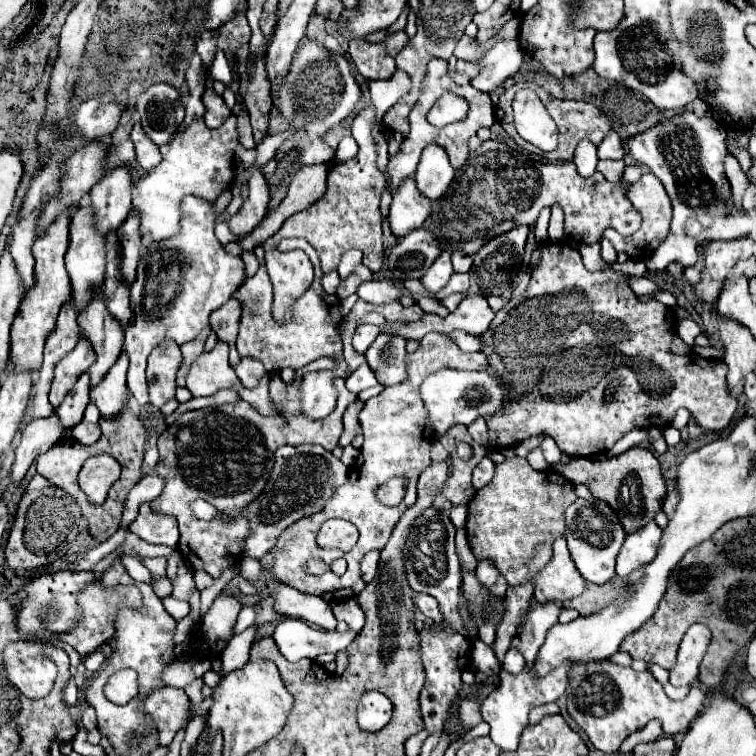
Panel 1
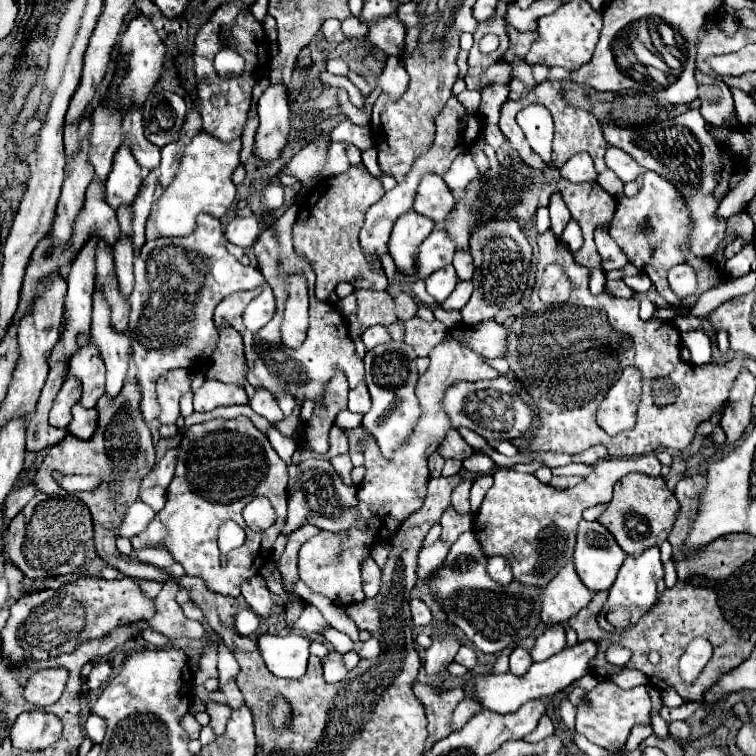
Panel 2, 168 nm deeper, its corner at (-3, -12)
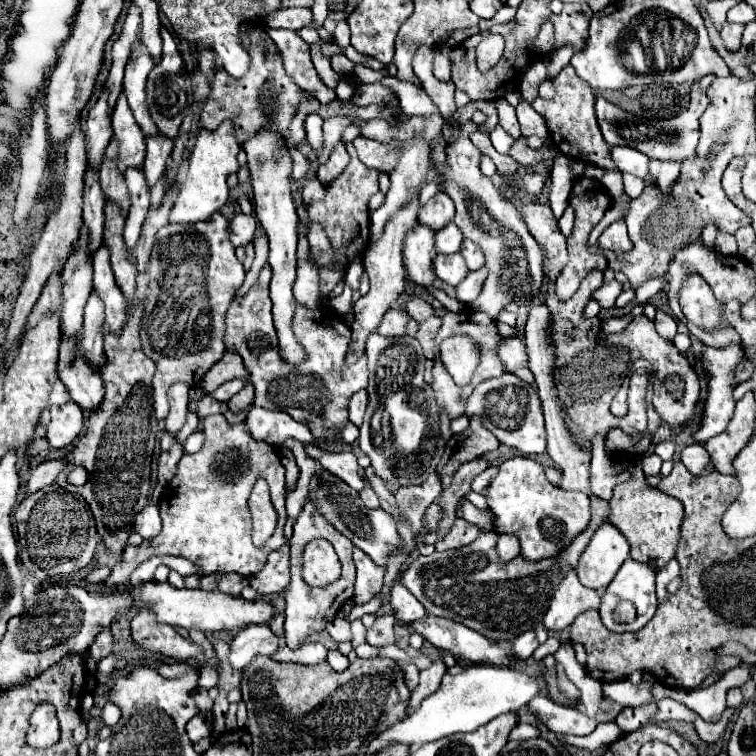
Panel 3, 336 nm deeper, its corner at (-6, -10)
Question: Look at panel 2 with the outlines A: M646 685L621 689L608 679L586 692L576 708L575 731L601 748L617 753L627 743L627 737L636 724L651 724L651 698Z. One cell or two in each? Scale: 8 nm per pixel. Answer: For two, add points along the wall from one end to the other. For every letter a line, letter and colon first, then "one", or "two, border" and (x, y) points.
A: one

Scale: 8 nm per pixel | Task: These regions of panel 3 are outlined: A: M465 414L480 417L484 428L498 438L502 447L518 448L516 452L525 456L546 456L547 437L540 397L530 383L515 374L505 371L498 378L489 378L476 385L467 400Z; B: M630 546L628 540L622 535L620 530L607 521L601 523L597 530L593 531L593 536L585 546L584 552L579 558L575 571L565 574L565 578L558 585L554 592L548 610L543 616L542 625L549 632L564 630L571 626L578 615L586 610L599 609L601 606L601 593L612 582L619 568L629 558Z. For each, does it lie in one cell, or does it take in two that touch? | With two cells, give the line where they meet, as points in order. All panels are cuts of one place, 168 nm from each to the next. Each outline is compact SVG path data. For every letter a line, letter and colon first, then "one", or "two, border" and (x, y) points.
A: one
B: two, border (575, 571), (578, 579), (584, 585), (601, 592)

